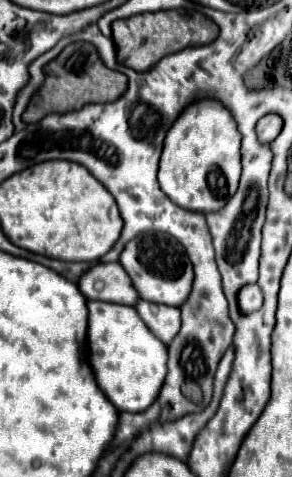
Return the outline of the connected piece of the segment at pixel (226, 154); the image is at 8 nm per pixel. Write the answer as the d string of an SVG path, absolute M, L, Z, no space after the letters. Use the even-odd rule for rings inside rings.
M205 96L191 102L169 128L159 162L161 190L181 208L197 212L221 210L235 194L241 176L241 134L229 108Z

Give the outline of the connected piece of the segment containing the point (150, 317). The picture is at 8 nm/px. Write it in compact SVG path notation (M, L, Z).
M139 300L135 304L135 310L137 310L139 318L145 322L145 326L163 344L169 344L177 336L177 330L181 328L179 308L165 306L165 304L153 304L153 302L147 302L147 300Z

